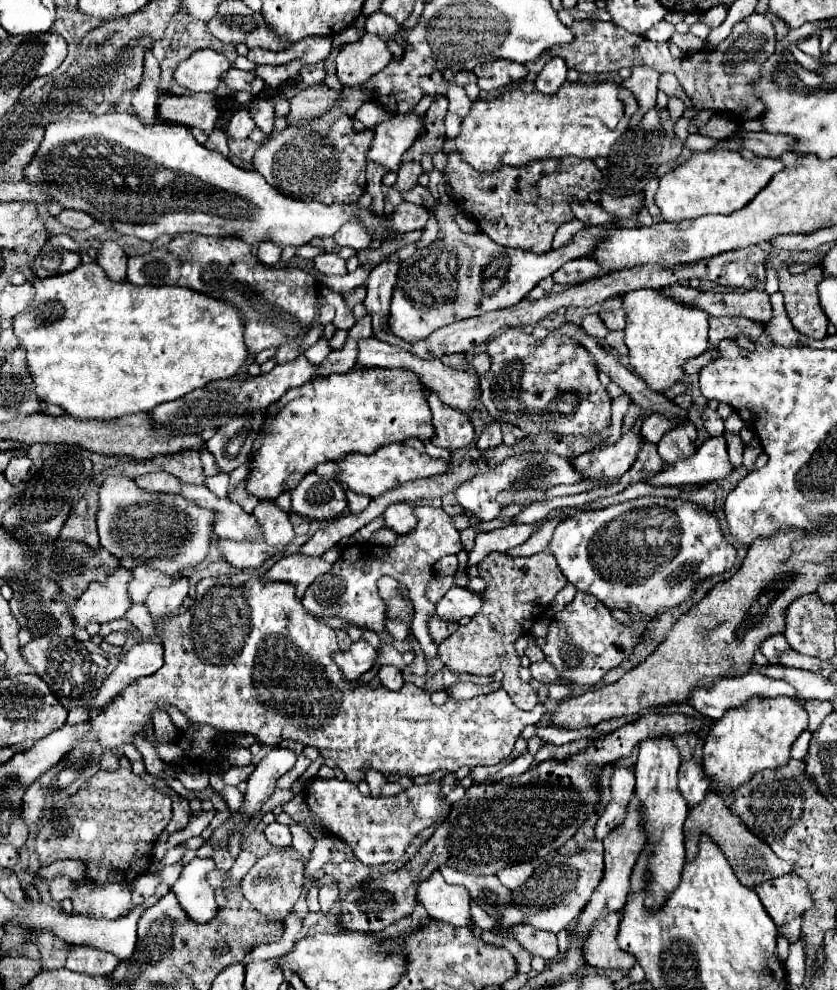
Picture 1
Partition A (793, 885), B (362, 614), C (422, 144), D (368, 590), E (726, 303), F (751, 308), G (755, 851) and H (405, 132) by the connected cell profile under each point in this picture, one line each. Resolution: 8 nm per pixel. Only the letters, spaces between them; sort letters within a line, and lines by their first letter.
A
B D
C
E F
G
H

